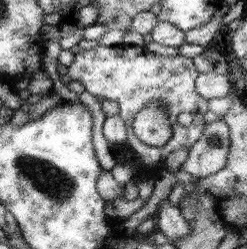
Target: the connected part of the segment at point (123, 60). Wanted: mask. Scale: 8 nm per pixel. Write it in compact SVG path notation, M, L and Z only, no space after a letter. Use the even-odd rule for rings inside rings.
M99 44L90 50L82 48L74 56L72 65L67 68L67 75L73 80L80 81L92 95L118 103L119 115L128 129L126 143L139 154L144 165L150 165L150 169L153 169L154 165L162 166L171 151L180 147L189 148L203 137L203 131L207 127L204 114L209 110L209 105L208 100L195 90L195 81L200 74L194 67L192 58L179 53L176 56L160 56L150 52L145 46L110 47ZM155 99L165 105L170 120L173 122L170 124L172 137L163 146L146 145L138 139L132 129L135 115L144 109L149 101L155 101ZM186 112L193 115L189 127L176 123L178 115Z

